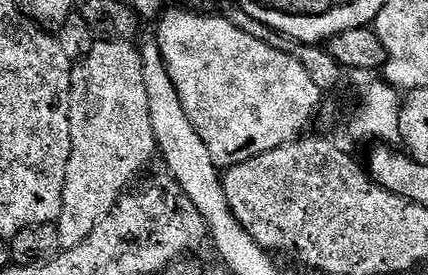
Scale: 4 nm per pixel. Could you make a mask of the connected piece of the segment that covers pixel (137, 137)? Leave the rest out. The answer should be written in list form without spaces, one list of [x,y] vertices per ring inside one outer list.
[[[97,40],[90,55],[73,64],[70,135],[72,150],[70,163],[66,163],[62,215],[55,222],[61,250],[78,247],[141,176],[148,160],[157,156],[142,59],[132,41]]]

